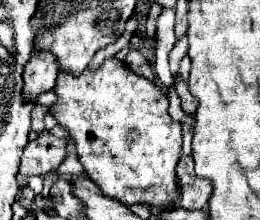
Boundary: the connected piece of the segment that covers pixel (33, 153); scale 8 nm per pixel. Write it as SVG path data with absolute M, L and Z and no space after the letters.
M42 131L42 133L38 135L38 139L34 139L34 141L30 141L30 143L26 145L26 149L24 149L24 153L22 153L19 173L33 176L45 175L48 172L56 170L60 163L66 159L66 155L68 155L66 145L68 145L68 139L66 139L66 137L64 137L64 139L58 139L58 137L54 137L50 131Z

